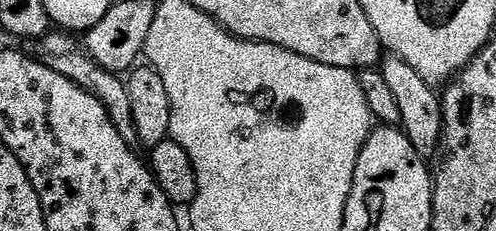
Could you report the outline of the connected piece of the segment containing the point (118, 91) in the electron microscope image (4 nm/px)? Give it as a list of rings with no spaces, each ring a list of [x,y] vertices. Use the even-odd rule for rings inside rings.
[[[48,32],[41,40],[34,43],[34,57],[41,64],[53,68],[53,72],[57,72],[61,76],[68,78],[73,84],[77,84],[77,88],[89,92],[99,100],[109,112],[109,120],[113,120],[113,128],[117,128],[121,140],[125,140],[127,146],[138,147],[140,140],[137,136],[137,128],[133,124],[133,108],[129,101],[126,81],[120,75],[101,68],[97,64],[97,60],[88,58],[87,51],[81,45],[80,39],[78,42],[75,38],[78,37],[67,32]]]

